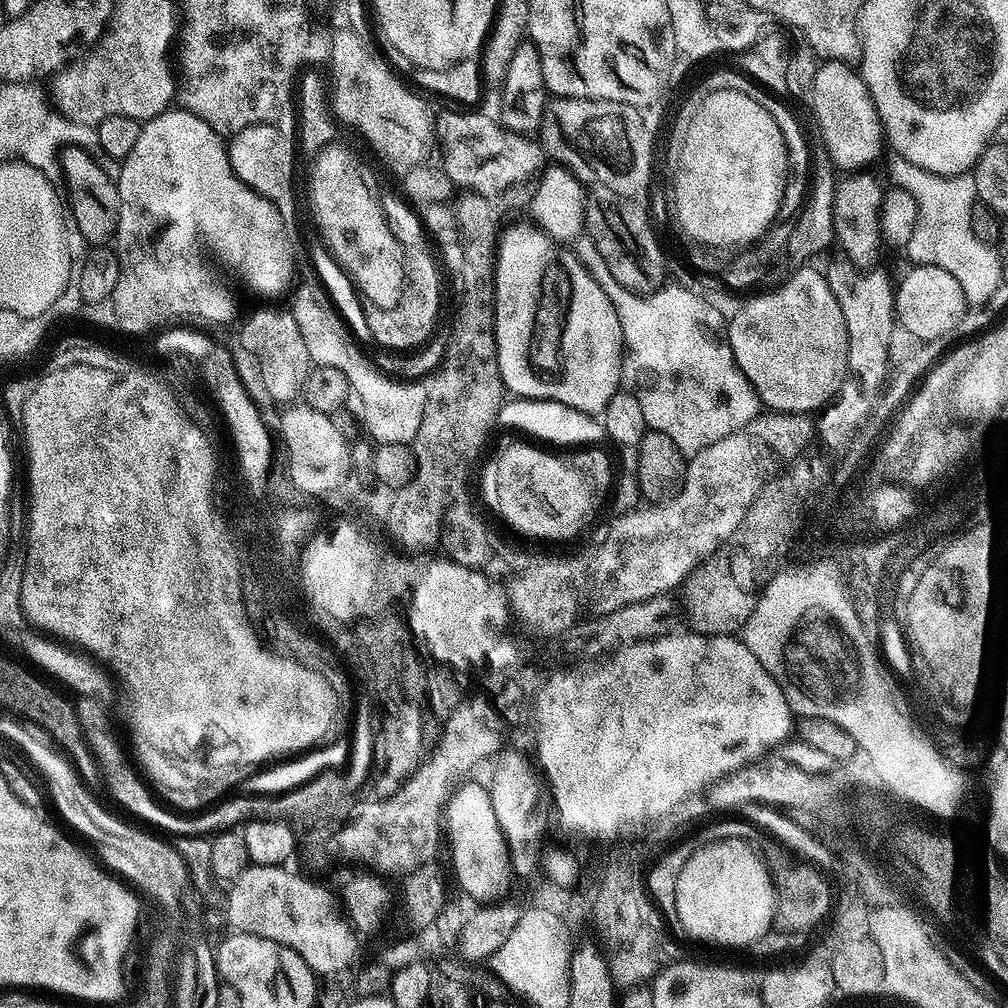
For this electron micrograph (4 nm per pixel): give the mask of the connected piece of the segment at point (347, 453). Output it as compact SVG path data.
M288 406L280 416L280 440L284 443L284 456L288 459L286 478L296 480L300 488L308 491L334 490L340 476L353 471L350 442L330 422L326 414L313 408Z

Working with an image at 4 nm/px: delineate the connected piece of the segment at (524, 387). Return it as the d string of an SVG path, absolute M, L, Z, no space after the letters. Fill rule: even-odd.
M535 223L512 224L499 233L494 263L494 315L498 370L505 389L513 397L553 400L600 414L613 394L621 391L624 335L606 290L598 286L571 247L555 240Z

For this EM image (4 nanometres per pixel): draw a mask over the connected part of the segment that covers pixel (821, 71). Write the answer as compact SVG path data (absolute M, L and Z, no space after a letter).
M837 60L821 63L817 67L812 87L812 108L816 111L819 139L824 141L833 165L837 169L862 170L885 143L884 127L880 125L878 110L870 98L870 90L863 76L851 64Z

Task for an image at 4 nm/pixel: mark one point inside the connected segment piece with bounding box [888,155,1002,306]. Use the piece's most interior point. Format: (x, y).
(942, 237)

